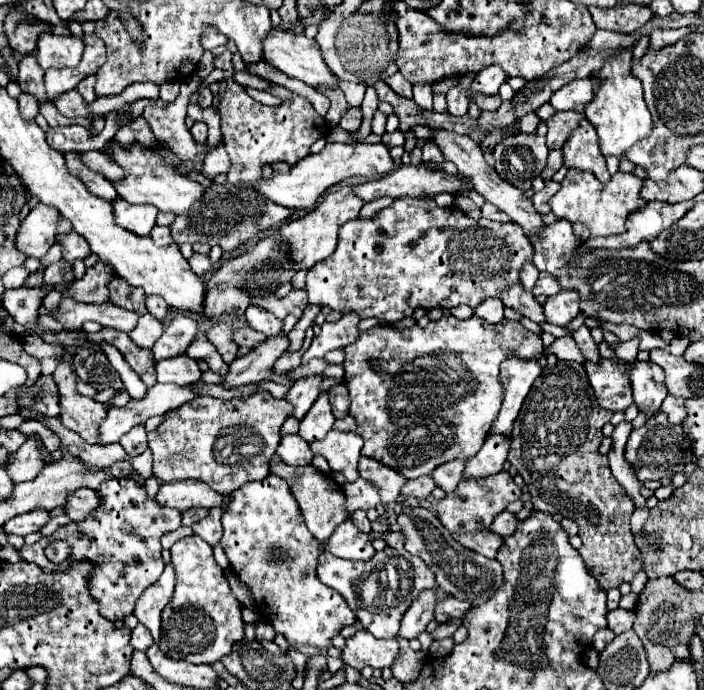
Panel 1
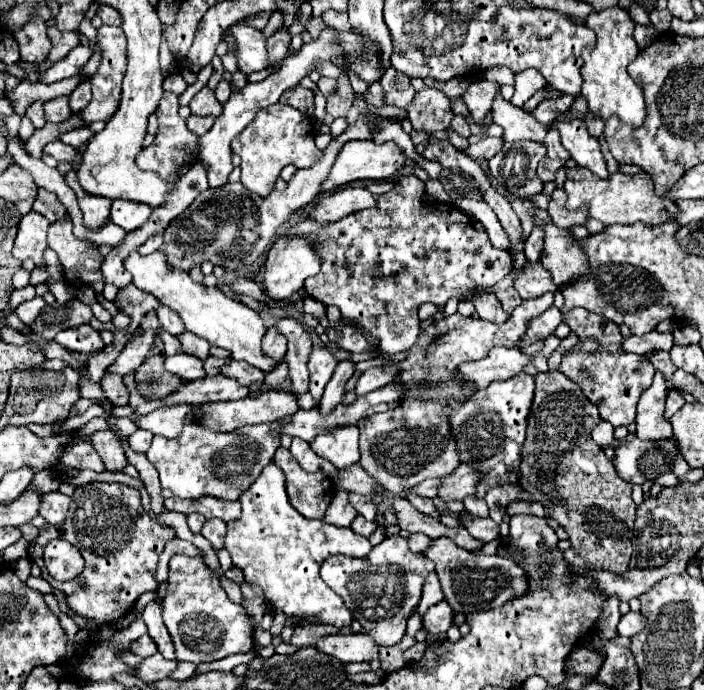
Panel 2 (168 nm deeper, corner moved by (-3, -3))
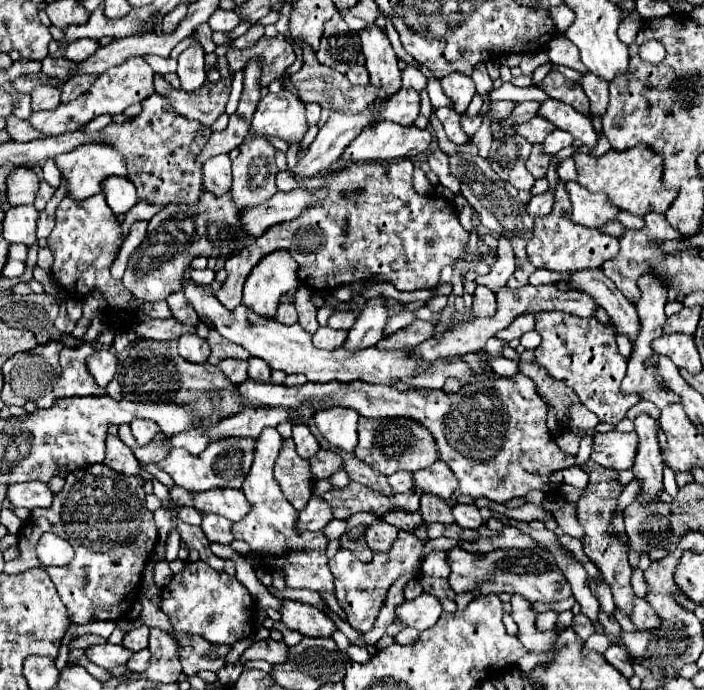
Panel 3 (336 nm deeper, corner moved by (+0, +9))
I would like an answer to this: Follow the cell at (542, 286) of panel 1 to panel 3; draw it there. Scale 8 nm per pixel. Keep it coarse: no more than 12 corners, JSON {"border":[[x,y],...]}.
{"border":[[456,152],[450,170],[492,234],[528,260],[534,220],[488,160]]}

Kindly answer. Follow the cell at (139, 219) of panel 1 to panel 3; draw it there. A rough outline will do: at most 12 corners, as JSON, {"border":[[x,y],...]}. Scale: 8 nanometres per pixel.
{"border":[[108,176],[102,194],[116,216],[138,202],[134,184]]}

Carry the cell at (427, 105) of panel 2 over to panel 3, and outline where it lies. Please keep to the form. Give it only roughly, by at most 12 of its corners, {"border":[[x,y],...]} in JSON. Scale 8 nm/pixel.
{"border":[[416,66],[402,70],[402,88],[420,92],[426,76]]}

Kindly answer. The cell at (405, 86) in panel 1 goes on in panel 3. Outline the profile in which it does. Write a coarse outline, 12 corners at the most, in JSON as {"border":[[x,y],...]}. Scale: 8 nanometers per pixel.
{"border":[[310,48],[290,76],[302,102],[326,110],[364,112],[376,86],[354,86],[324,68]]}

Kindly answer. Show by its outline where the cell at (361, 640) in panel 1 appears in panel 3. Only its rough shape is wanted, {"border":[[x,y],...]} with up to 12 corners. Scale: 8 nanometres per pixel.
{"border":[[282,600],[286,628],[328,638],[336,624],[322,610],[298,600]]}

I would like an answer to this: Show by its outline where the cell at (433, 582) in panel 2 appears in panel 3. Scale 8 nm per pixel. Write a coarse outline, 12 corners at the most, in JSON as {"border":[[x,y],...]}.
{"border":[[432,550],[422,574],[448,578],[448,552]]}

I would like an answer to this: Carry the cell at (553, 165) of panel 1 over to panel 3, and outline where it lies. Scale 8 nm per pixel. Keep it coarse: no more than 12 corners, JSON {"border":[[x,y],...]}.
{"border":[[534,144],[526,168],[534,178],[544,178],[550,156]]}

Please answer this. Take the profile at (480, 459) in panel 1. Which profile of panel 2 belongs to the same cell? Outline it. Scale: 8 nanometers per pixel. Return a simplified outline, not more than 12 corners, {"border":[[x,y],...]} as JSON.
{"border":[[459,464],[439,486],[441,500],[475,494],[483,472]]}

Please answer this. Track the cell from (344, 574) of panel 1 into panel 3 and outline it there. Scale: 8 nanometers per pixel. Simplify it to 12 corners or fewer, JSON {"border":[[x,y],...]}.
{"border":[[400,532],[370,564],[340,548],[328,560],[346,622],[368,632],[388,588],[416,572],[424,544]]}

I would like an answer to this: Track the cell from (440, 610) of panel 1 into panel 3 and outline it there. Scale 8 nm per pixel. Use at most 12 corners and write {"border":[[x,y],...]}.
{"border":[[422,594],[396,606],[388,634],[404,628],[426,630],[436,624],[442,606]]}

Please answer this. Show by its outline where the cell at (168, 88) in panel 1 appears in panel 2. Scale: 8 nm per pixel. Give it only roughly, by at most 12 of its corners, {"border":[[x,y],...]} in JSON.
{"border":[[175,92],[155,110],[159,132],[139,168],[177,182],[191,168],[197,136],[179,118]]}

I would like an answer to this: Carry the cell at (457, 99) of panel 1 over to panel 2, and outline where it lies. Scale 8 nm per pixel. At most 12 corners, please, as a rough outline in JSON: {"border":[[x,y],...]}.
{"border":[[463,114],[453,118],[451,128],[463,138],[471,136]]}

